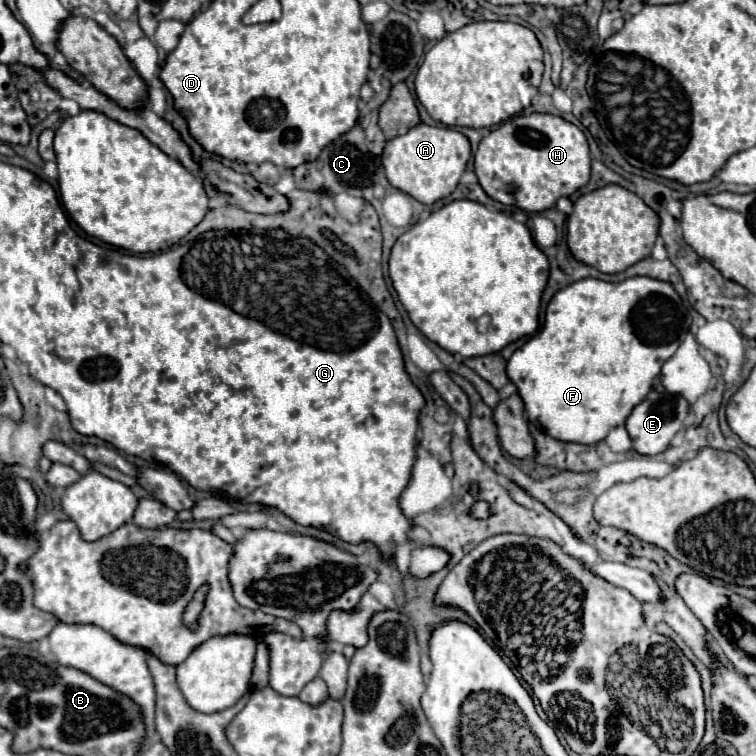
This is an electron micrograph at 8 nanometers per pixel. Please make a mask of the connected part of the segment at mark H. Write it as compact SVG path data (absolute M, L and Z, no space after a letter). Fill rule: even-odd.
M519 115L505 121L479 143L475 173L479 185L491 199L541 213L555 207L561 197L569 197L579 187L587 185L591 175L589 143L577 125L559 115Z

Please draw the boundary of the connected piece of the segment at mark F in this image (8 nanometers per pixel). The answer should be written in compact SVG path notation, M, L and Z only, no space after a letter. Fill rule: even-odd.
M631 277L623 283L581 279L553 295L541 331L511 355L507 375L519 389L529 421L541 423L559 441L599 443L609 435L609 429L623 425L633 407L647 397L661 365L673 357L689 327L691 317L667 281L651 277Z

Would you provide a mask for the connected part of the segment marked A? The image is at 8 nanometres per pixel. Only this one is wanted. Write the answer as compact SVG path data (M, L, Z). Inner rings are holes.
M425 123L413 127L407 135L387 141L381 155L389 183L427 205L445 199L455 191L469 157L471 145L463 133L449 127L431 127Z

